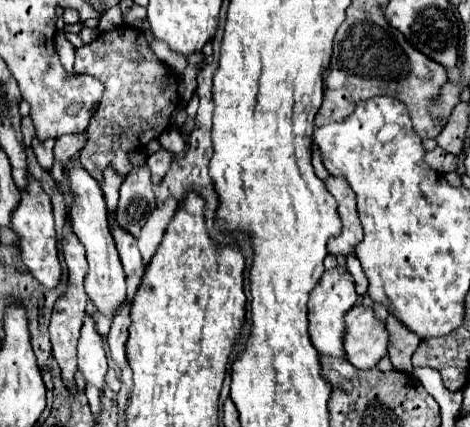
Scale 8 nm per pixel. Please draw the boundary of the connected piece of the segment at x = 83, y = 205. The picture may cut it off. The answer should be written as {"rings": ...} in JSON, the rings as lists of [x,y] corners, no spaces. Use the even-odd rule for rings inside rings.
{"rings":[[[69,159],[63,165],[63,171],[65,171],[65,177],[69,179],[69,191],[73,197],[73,205],[69,211],[71,227],[73,227],[73,233],[79,237],[79,241],[83,243],[87,261],[89,261],[89,273],[85,277],[85,291],[87,291],[89,299],[95,303],[97,311],[111,319],[127,303],[129,295],[127,295],[125,271],[119,261],[119,253],[117,253],[113,235],[109,231],[109,219],[107,219],[107,209],[105,209],[105,201],[103,201],[103,191],[99,189],[97,181],[89,175],[89,171],[77,159]]]}

